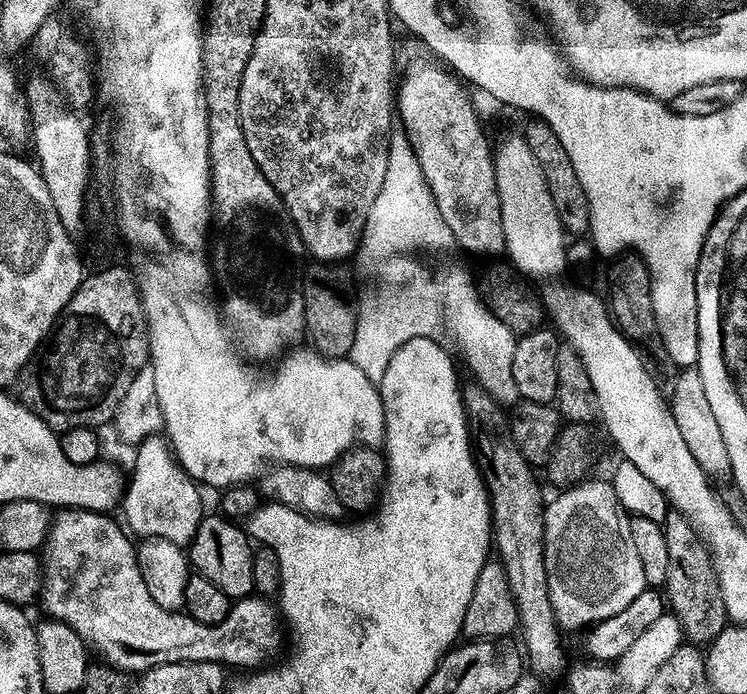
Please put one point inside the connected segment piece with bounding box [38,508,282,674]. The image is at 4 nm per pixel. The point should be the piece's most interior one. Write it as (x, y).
(90, 579)

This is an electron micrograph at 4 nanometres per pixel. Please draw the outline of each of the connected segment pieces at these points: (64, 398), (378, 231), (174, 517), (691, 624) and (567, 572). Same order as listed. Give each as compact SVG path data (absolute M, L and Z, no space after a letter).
M66 302L56 325L20 372L19 388L20 403L42 418L42 422L50 425L57 434L75 428L103 429L103 424L115 417L122 398L126 398L126 390L130 390L130 384L124 384L124 348L120 348L120 336L108 328L108 320L104 320L104 316L96 316L96 312L76 312L71 302Z
M396 134L388 141L386 182L374 202L360 239L360 276L372 284L358 300L356 337L350 359L366 378L379 381L390 366L390 358L414 338L440 338L445 332L468 359L468 366L480 387L501 406L520 400L514 382L514 350L517 333L511 332L492 313L478 284L464 268L431 272L416 257L416 252L440 252L453 247L452 231L446 226L436 199L407 135Z
M163 435L147 436L135 452L136 465L132 468L132 476L130 472L122 501L123 523L140 538L165 540L181 546L191 544L206 515L197 481L178 463L171 444Z
M669 511L668 517L662 521L662 527L670 557L663 595L670 605L670 612L681 624L683 637L694 646L710 644L729 623L712 556L704 545L704 539L681 512Z
M585 479L563 489L547 501L544 509L544 565L546 582L556 622L561 629L582 628L588 630L620 611L626 610L632 600L646 589L642 562L634 550L634 538L630 538L630 516L620 505L614 486L607 480Z

